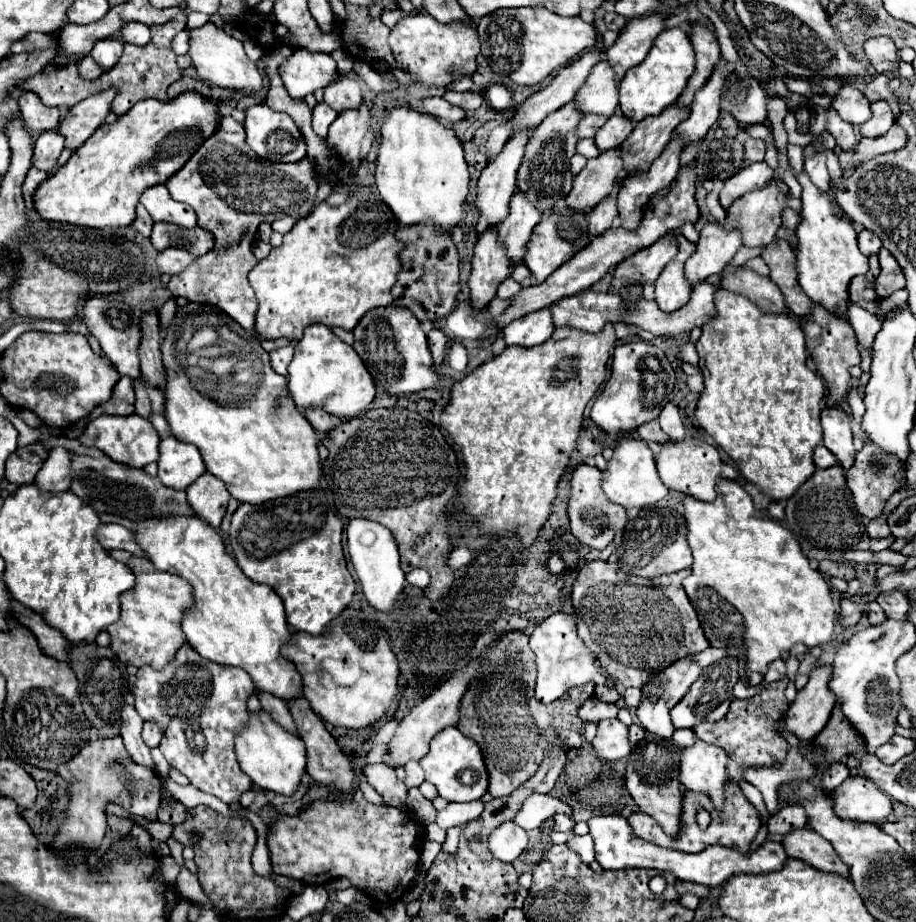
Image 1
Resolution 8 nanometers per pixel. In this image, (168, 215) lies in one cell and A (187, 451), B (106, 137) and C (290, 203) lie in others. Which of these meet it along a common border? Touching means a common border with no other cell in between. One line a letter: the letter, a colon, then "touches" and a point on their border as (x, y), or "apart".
A: apart
B: touches (149, 187)
C: touches (182, 202)

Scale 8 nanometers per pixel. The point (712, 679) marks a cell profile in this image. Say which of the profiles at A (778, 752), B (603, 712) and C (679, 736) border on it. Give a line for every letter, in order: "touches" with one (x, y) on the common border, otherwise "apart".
A: touches (719, 719)
B: apart
C: touches (683, 728)

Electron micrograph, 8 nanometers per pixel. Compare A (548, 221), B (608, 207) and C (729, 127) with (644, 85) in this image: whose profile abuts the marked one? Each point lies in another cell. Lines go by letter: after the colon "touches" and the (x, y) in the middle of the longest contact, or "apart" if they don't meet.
A: apart
B: apart
C: apart

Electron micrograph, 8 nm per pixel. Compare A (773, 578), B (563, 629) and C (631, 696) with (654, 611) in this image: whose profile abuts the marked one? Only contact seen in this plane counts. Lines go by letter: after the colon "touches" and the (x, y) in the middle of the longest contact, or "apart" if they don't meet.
A: touches (694, 608)
B: touches (588, 646)
C: touches (633, 687)

